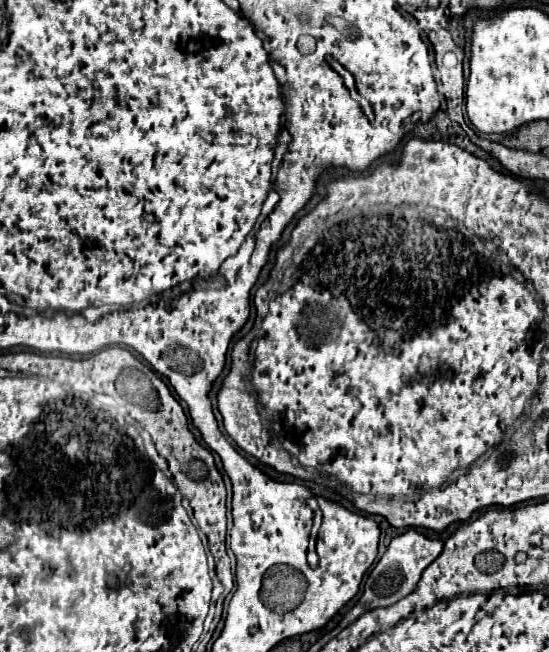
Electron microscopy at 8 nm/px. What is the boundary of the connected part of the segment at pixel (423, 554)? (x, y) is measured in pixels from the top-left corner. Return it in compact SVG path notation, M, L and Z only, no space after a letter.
M409 528L407 532L393 538L387 552L381 556L381 560L375 564L375 568L367 574L361 598L345 612L345 616L341 618L341 622L337 624L337 628L333 632L343 630L347 624L357 620L363 614L363 610L391 606L391 604L399 602L401 598L405 598L407 594L411 594L415 590L419 578L421 578L421 572L441 554L441 550L443 550L443 540L429 538L427 534L423 534L423 532L415 530L415 528Z

